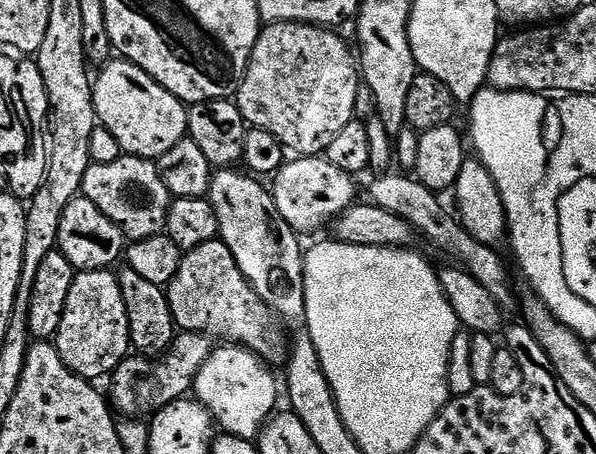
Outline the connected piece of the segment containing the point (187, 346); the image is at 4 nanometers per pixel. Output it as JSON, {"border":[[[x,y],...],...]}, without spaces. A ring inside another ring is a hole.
{"border":[[[202,332],[178,333],[174,342],[158,360],[129,356],[112,373],[110,405],[114,408],[151,408],[158,410],[188,395],[194,387],[200,366],[211,356],[214,339]]]}

